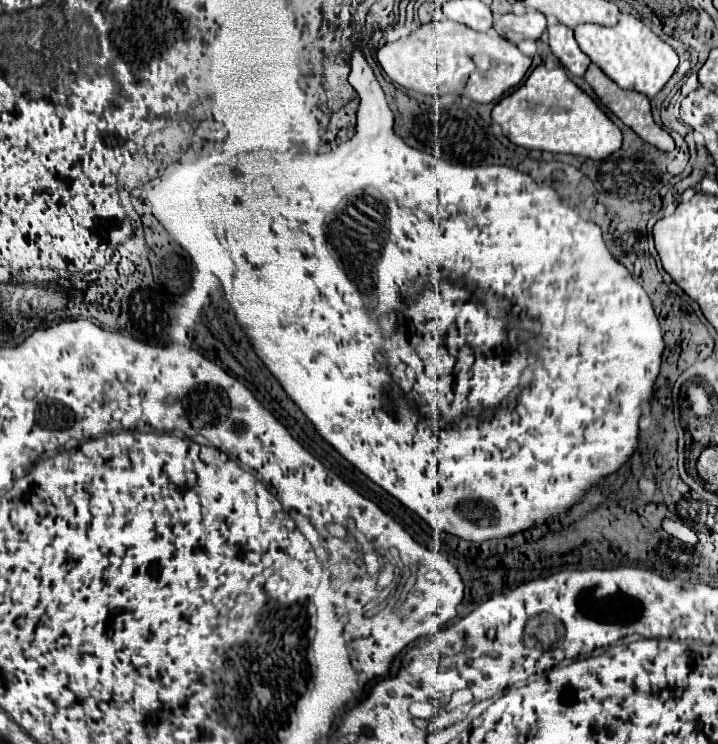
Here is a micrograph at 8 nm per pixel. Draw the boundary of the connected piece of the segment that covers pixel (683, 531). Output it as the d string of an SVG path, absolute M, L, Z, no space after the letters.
M664 519L662 525L664 525L664 531L670 533L672 537L676 537L676 539L688 543L688 545L696 545L696 543L698 543L696 533L694 533L688 525L684 525L684 523L680 523L680 521L670 521L670 519Z

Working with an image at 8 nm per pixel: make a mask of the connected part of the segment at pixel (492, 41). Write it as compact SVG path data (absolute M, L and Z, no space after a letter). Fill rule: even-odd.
M442 19L418 27L408 37L382 45L378 49L378 63L384 73L404 89L436 97L464 95L476 103L490 103L520 85L532 59L522 55L514 43L504 41L494 30L493 23L488 31L474 31L466 25Z

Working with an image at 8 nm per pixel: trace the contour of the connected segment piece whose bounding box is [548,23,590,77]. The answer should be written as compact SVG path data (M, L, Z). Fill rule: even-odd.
M556 23L556 25L548 27L548 37L550 37L550 49L560 59L560 63L572 75L582 77L590 65L590 59L580 51L578 43L574 41L572 29L568 29L562 23Z

